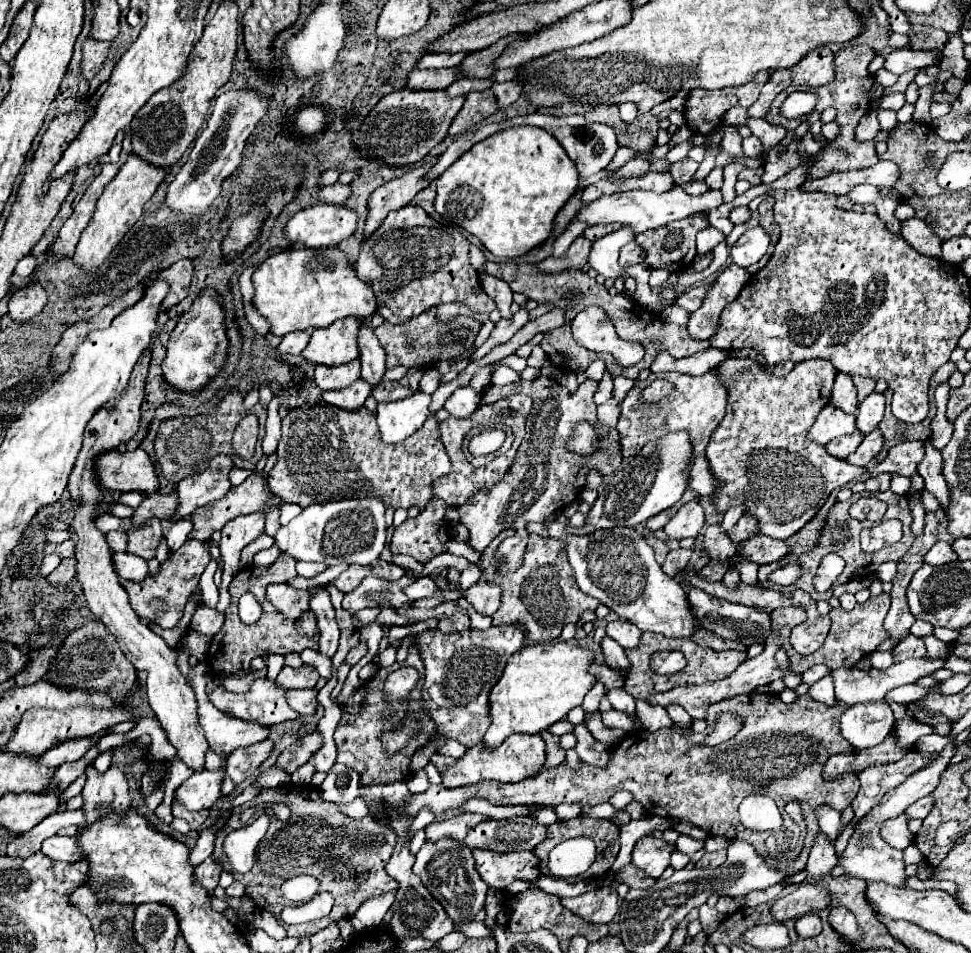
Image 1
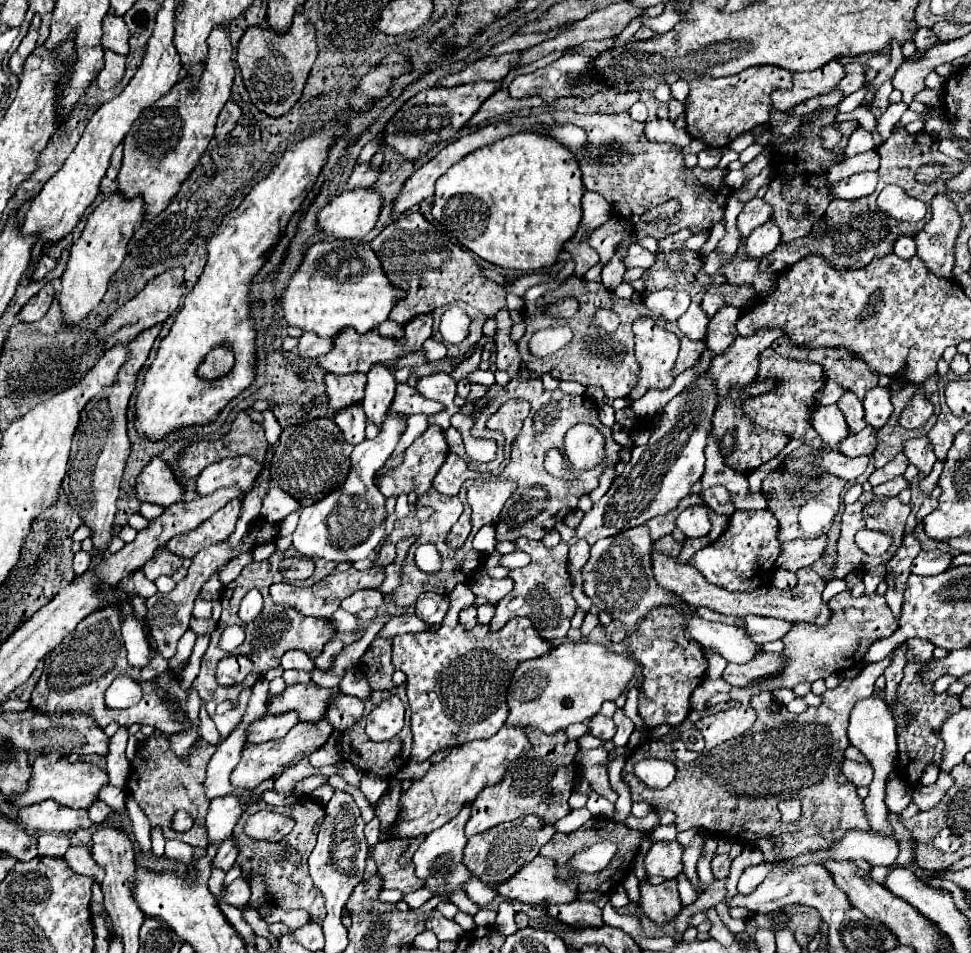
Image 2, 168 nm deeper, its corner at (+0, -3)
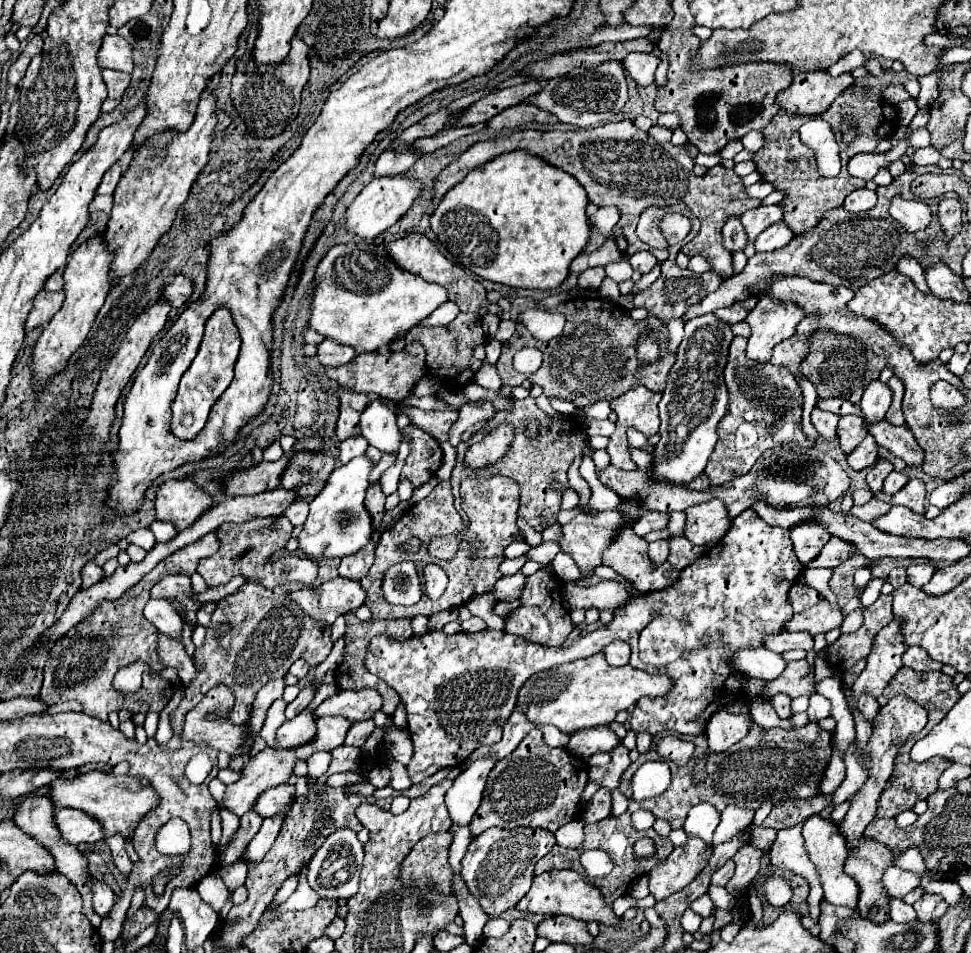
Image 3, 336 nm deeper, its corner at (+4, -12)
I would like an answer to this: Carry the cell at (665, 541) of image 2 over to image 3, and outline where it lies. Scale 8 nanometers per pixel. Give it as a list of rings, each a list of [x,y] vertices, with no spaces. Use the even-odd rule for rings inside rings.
[[[684,536],[678,538],[670,538],[670,556],[668,562],[676,568],[682,570],[688,564],[692,564],[698,556],[702,556],[708,548],[706,546],[694,546],[690,540],[686,540]]]

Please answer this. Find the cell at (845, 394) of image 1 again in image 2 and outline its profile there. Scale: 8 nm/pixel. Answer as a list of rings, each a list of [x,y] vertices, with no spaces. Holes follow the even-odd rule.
[[[846,391],[846,393],[838,399],[838,407],[840,407],[840,411],[844,413],[846,423],[848,423],[848,427],[850,427],[852,433],[858,433],[860,429],[866,427],[862,403],[858,401],[858,397],[854,397],[854,393]]]

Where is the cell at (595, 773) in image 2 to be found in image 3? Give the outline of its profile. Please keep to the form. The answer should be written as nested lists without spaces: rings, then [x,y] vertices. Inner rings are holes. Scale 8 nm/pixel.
[[[600,788],[590,804],[586,806],[586,812],[584,812],[584,822],[586,824],[594,824],[594,822],[600,822],[604,818],[608,818],[612,812],[612,796],[610,796],[610,790],[606,788]]]

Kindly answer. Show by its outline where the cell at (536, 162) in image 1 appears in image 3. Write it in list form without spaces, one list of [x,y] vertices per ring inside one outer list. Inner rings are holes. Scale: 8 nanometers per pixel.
[[[510,152],[472,170],[468,178],[454,186],[430,216],[430,226],[440,244],[472,274],[510,288],[556,290],[566,280],[570,262],[582,254],[590,240],[586,204],[586,192],[576,178],[528,152]]]

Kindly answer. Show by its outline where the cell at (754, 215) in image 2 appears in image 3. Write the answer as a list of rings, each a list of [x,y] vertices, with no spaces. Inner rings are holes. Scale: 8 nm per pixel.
[[[760,206],[760,208],[754,208],[754,210],[748,210],[744,216],[742,216],[742,224],[744,224],[744,230],[748,234],[748,246],[744,250],[746,258],[752,257],[756,254],[754,250],[754,240],[756,236],[766,230],[770,224],[782,220],[782,206]]]

